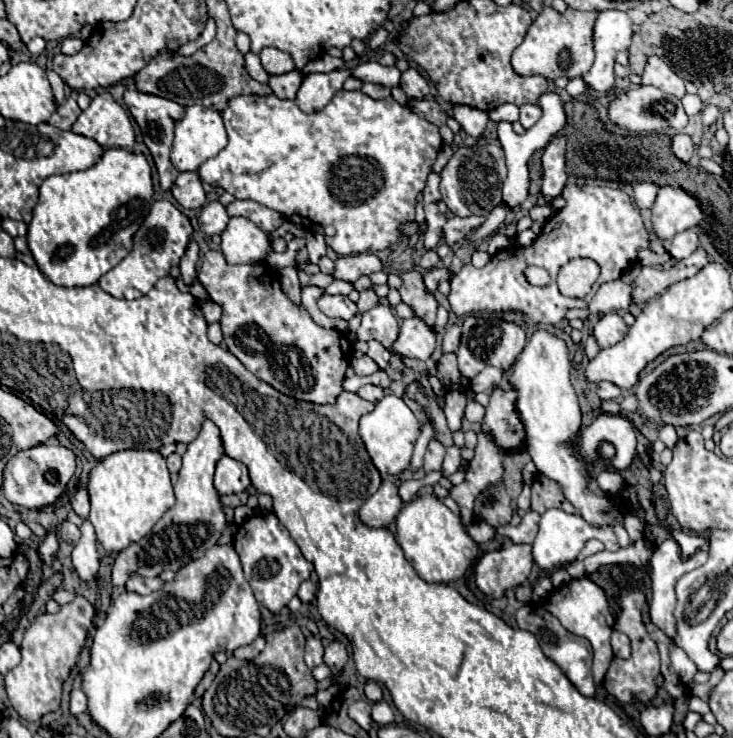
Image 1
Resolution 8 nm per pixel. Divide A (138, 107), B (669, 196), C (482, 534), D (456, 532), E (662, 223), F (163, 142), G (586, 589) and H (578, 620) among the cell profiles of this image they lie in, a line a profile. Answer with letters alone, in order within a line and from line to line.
A F
B E
C
D
G H

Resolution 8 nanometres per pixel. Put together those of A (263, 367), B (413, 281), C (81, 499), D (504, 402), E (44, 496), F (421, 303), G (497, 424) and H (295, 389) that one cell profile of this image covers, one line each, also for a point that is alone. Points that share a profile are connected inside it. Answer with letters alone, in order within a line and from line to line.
A H
B F
C
D G
E

